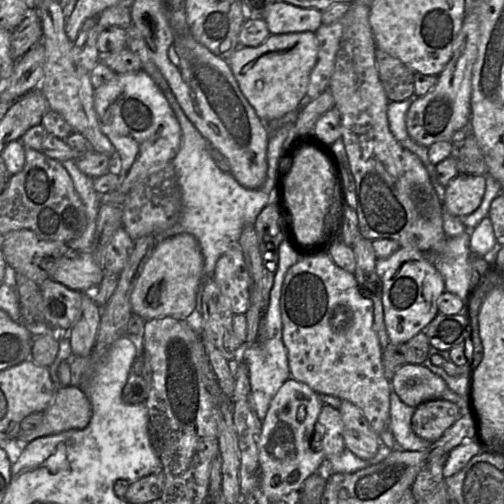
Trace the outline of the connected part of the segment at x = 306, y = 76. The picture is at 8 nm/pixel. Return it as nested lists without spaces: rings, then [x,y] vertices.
[[[313,32],[270,34],[258,46],[239,46],[228,59],[228,64],[241,92],[258,117],[269,122],[301,108],[317,55],[318,44]]]

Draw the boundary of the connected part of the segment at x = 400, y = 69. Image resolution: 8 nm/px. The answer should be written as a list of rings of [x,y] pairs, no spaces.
[[[376,48],[379,79],[390,102],[414,98],[414,72],[401,60]]]

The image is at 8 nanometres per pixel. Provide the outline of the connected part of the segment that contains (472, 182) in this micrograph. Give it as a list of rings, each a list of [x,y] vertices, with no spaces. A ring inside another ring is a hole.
[[[458,174],[445,187],[444,210],[457,217],[474,212],[483,199],[485,181],[486,176]]]

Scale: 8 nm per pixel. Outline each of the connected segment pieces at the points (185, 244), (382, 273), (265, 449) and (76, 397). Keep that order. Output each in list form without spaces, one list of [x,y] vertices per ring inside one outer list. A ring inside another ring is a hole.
[[[181,233],[159,241],[132,291],[132,313],[146,321],[165,316],[187,319],[196,308],[203,267],[201,248],[193,235]]]
[[[400,247],[387,258],[376,260],[376,272],[382,281],[384,322],[393,344],[408,342],[439,313],[437,300],[445,291],[444,280],[421,250]]]
[[[291,376],[271,400],[258,442],[260,486],[271,503],[298,493],[304,481],[324,462],[322,450],[314,450],[310,444],[323,405],[317,392]]]
[[[73,385],[57,387],[51,404],[43,412],[41,424],[31,432],[21,432],[16,440],[27,444],[36,438],[58,434],[71,429],[81,430],[88,426],[91,418],[92,406],[81,387]]]

